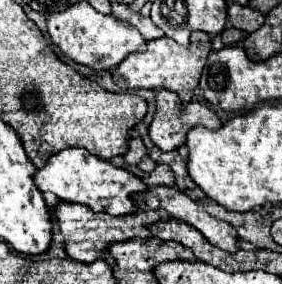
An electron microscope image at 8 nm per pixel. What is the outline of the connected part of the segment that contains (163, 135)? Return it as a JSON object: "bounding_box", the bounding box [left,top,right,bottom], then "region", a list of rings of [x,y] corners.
{"bounding_box":[149,89,219,151],"region":[[[161,89],[157,93],[157,111],[149,125],[149,139],[161,151],[173,151],[185,143],[185,135],[191,127],[203,125],[207,129],[219,129],[219,117],[199,101],[191,101],[183,105],[183,101],[167,91]]]}

